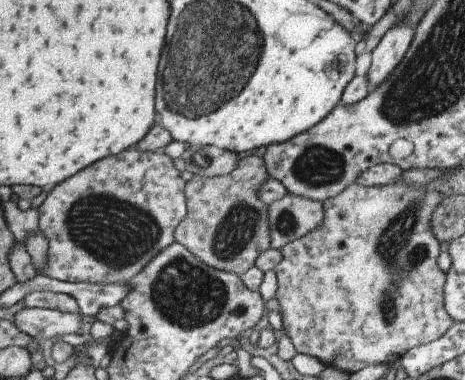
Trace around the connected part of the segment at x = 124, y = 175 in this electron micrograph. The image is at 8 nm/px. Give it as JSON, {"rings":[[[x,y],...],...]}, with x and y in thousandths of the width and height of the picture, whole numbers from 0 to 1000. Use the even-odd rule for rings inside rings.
{"rings":[[[284,387],[163,455],[105,497],[108,508],[84,545],[84,603],[105,639],[88,718],[131,742],[271,747],[335,668],[378,634],[374,605],[402,563],[396,500],[396,471],[374,439],[372,418],[351,397],[308,400]]]}

